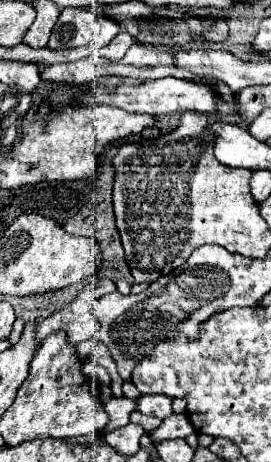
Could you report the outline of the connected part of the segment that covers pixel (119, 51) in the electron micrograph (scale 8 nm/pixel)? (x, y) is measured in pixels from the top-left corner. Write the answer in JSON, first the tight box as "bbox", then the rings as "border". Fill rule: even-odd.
{"bbox":[101,33,135,61],"border":[[[119,33],[107,47],[101,49],[101,55],[103,55],[105,59],[117,61],[117,59],[121,59],[121,57],[127,53],[127,49],[129,49],[133,43],[135,43],[135,39],[133,39],[129,33]]]}

